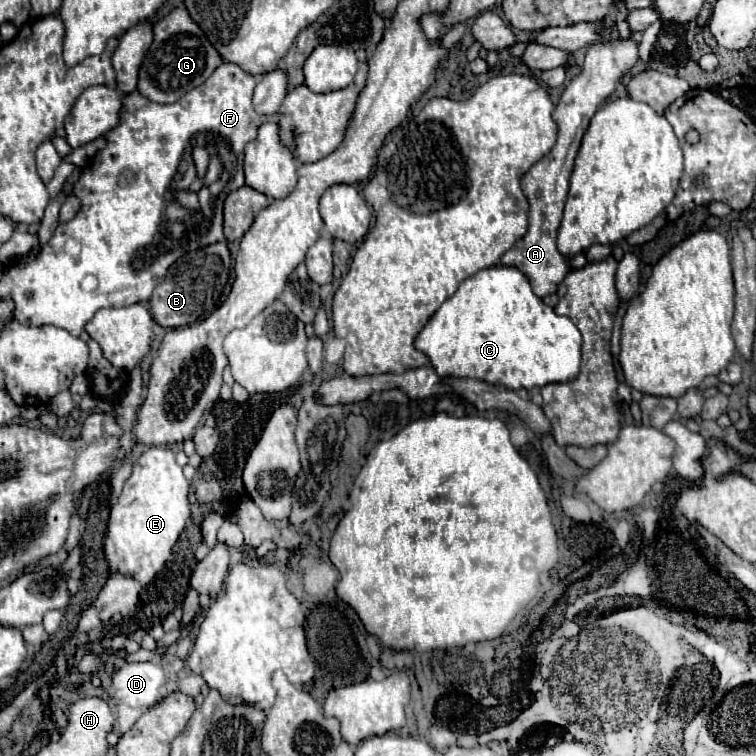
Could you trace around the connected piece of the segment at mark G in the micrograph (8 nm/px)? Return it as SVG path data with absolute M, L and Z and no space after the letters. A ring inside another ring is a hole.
M184 6L174 8L154 24L154 42L142 60L136 90L158 104L172 104L192 88L198 88L222 62L222 56L210 44L202 28L190 18L188 10Z

